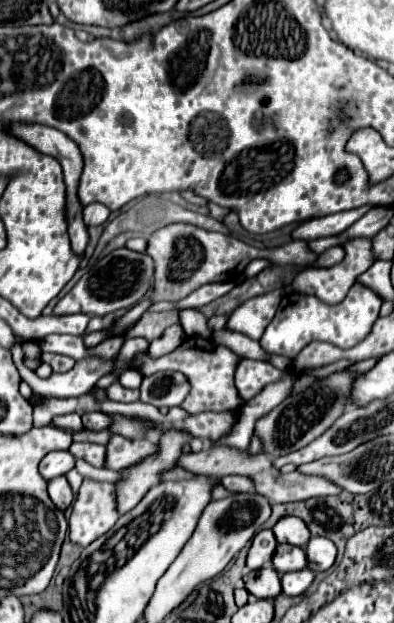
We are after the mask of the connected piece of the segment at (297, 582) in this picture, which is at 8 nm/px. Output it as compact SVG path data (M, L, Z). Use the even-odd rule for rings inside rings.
M308 567L302 569L302 571L286 573L286 575L280 577L280 581L282 581L282 591L284 591L286 595L302 595L302 593L310 587L312 579L314 579L314 573L312 573Z

